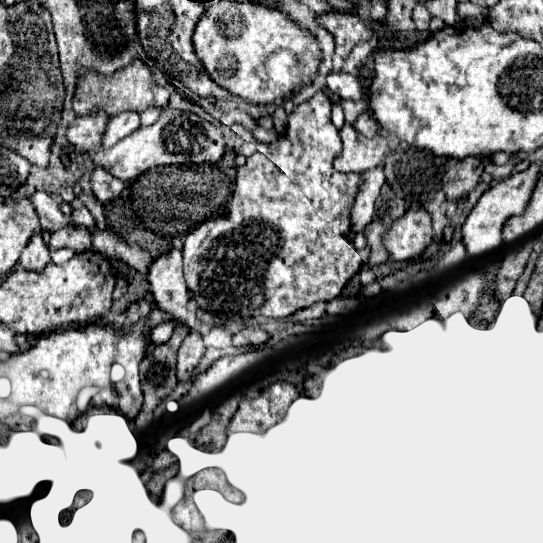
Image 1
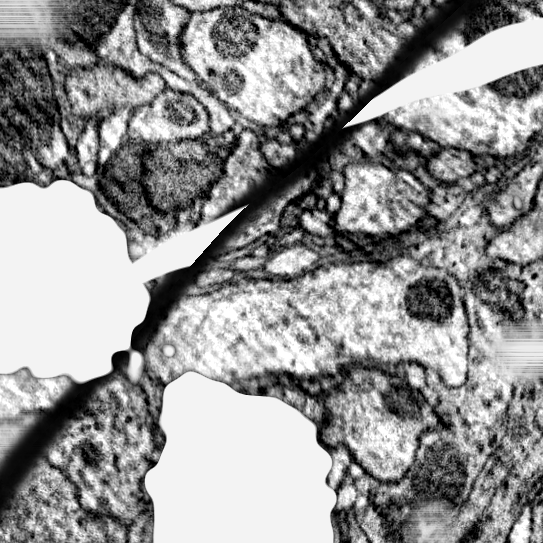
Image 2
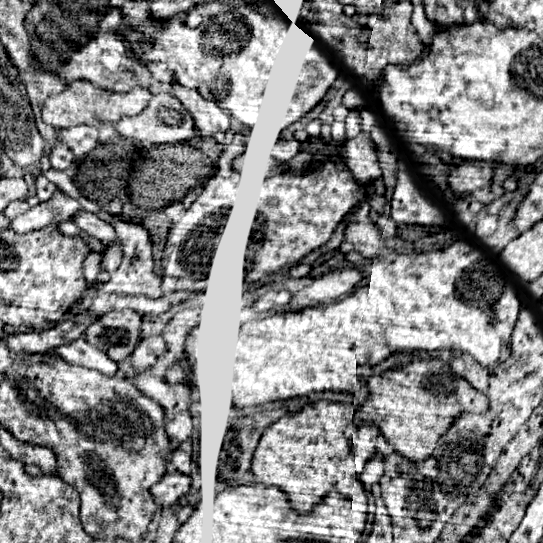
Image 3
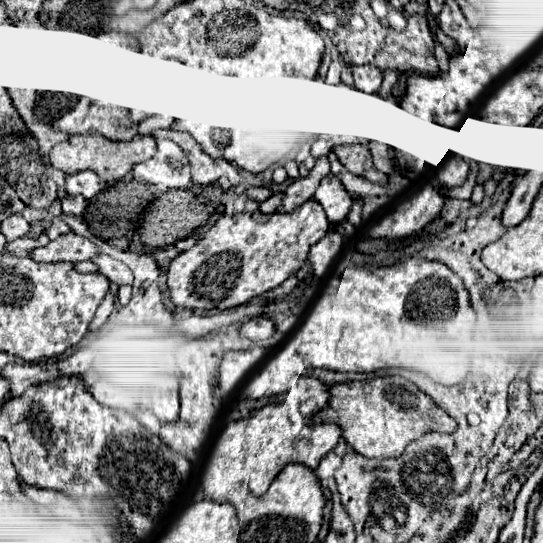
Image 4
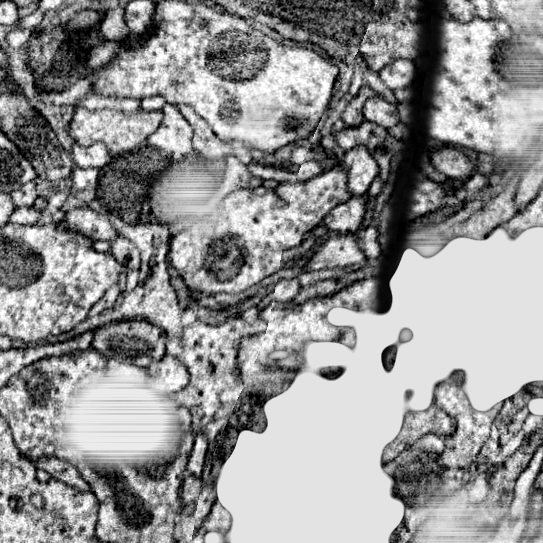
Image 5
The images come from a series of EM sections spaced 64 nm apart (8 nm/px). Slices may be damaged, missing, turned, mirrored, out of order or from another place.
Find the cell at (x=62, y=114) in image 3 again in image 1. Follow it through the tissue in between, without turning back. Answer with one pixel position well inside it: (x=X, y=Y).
(x=134, y=89)

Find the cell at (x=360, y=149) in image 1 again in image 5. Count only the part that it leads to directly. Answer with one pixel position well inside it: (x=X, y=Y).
(x=361, y=166)

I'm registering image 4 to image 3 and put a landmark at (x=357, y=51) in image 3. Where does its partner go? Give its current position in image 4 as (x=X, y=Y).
(x=377, y=22)

